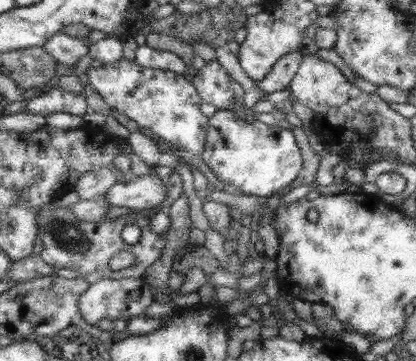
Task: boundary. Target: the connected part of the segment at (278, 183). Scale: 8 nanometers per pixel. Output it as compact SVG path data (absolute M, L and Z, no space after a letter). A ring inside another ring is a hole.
M218 109L210 117L205 150L200 155L218 180L234 185L252 198L268 198L290 186L298 179L302 164L292 129L264 124L260 120L246 122L226 109Z

